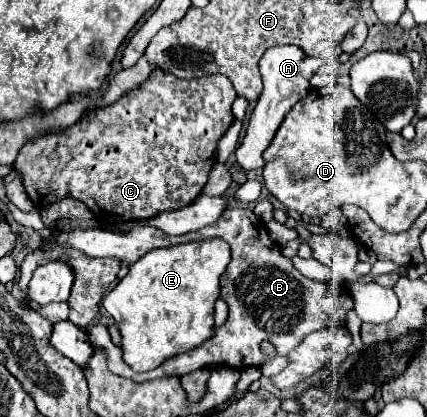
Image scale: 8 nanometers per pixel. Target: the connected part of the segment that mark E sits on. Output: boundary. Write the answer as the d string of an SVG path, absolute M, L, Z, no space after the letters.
M221 237L191 241L183 245L151 249L137 263L129 265L129 273L119 285L107 293L103 307L115 319L121 329L123 359L135 371L151 371L159 367L167 357L185 353L201 345L213 331L213 305L219 299L219 281L231 261L231 247Z

